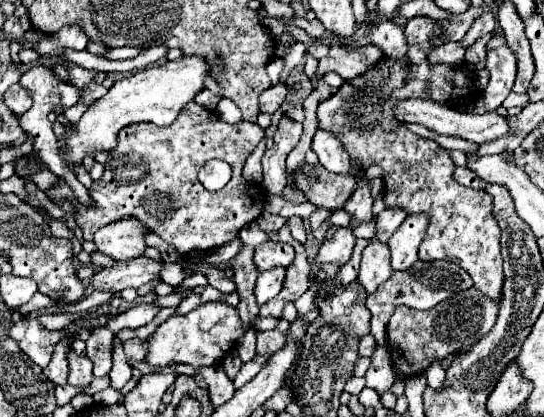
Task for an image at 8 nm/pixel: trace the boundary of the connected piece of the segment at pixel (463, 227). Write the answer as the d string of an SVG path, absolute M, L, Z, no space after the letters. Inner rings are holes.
M411 18L405 24L405 38L407 38L407 46L409 46L409 58L411 58L411 68L401 66L401 62L389 60L385 58L383 64L379 64L377 68L365 72L359 78L347 80L337 94L333 94L329 100L319 104L317 110L317 118L319 118L319 128L333 132L345 146L345 150L349 152L351 160L359 160L363 166L371 166L377 164L383 168L385 172L385 202L387 206L397 206L403 208L407 214L417 214L417 212L427 212L431 216L431 224L427 228L427 236L423 238L421 246L419 246L419 258L421 260L451 260L457 262L463 270L469 272L469 276L475 282L475 288L479 288L483 294L487 294L489 298L499 300L501 298L501 286L503 286L503 260L501 260L501 246L499 246L499 236L501 230L497 226L497 220L493 218L491 210L493 210L493 198L485 192L485 190L473 190L473 188L465 188L461 184L457 184L453 180L453 160L449 158L447 150L437 146L431 140L423 140L417 134L409 132L407 128L403 128L401 124L397 124L395 116L393 116L393 108L397 104L397 100L405 100L405 98L429 98L433 102L439 104L447 104L447 106L455 106L455 102L463 100L463 102L473 102L473 98L477 98L477 88L473 84L473 72L469 68L461 68L461 66L445 66L445 64L429 64L427 60L427 52L433 48L431 46L431 38L439 36L441 30L439 26L431 20L431 18Z

